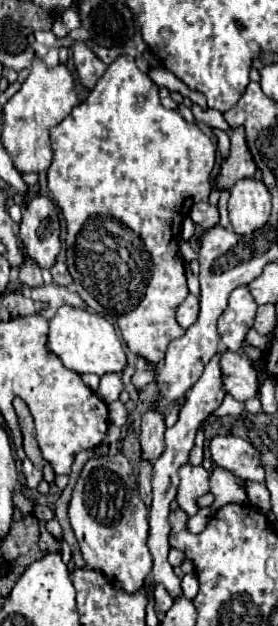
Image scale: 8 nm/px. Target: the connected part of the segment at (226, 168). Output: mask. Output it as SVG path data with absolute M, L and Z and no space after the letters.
M234 128L230 132L230 156L224 160L222 168L220 168L220 176L216 178L218 188L232 188L238 180L242 178L252 178L256 174L256 162L252 160L252 154L248 152L248 144L246 144L246 136L244 136L244 128Z

